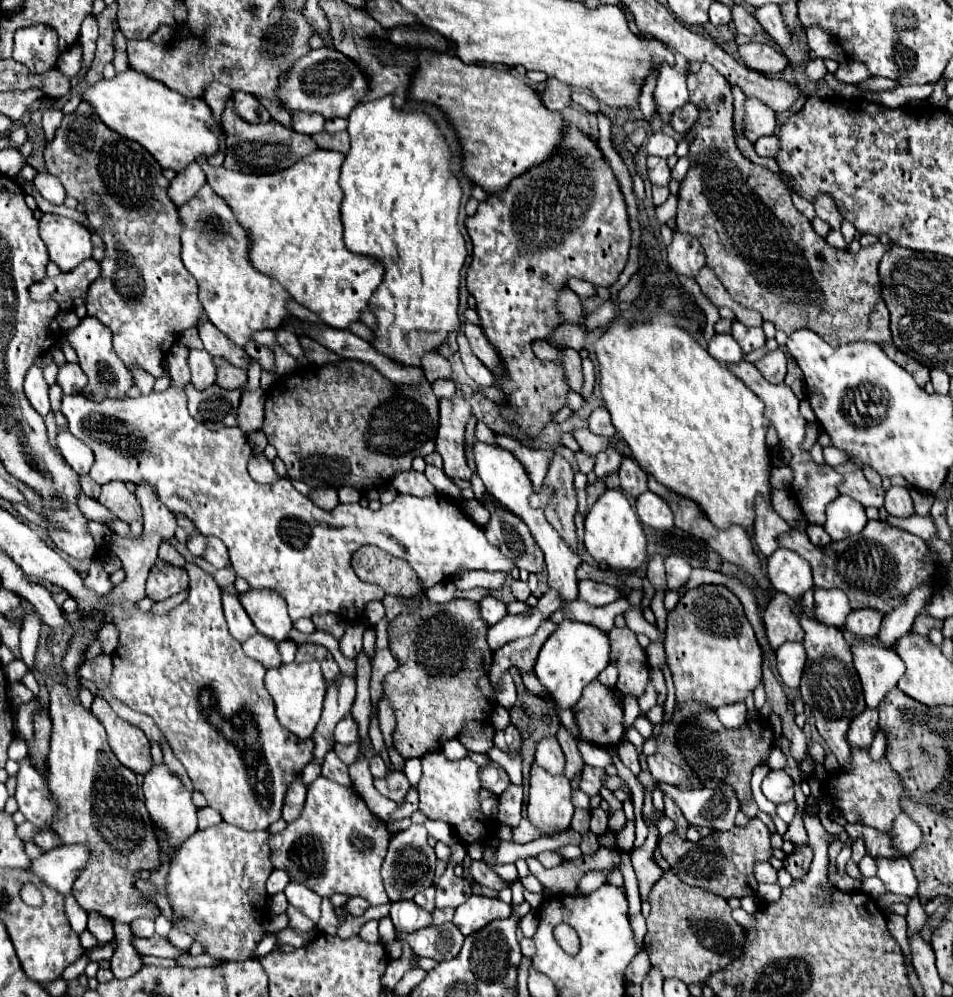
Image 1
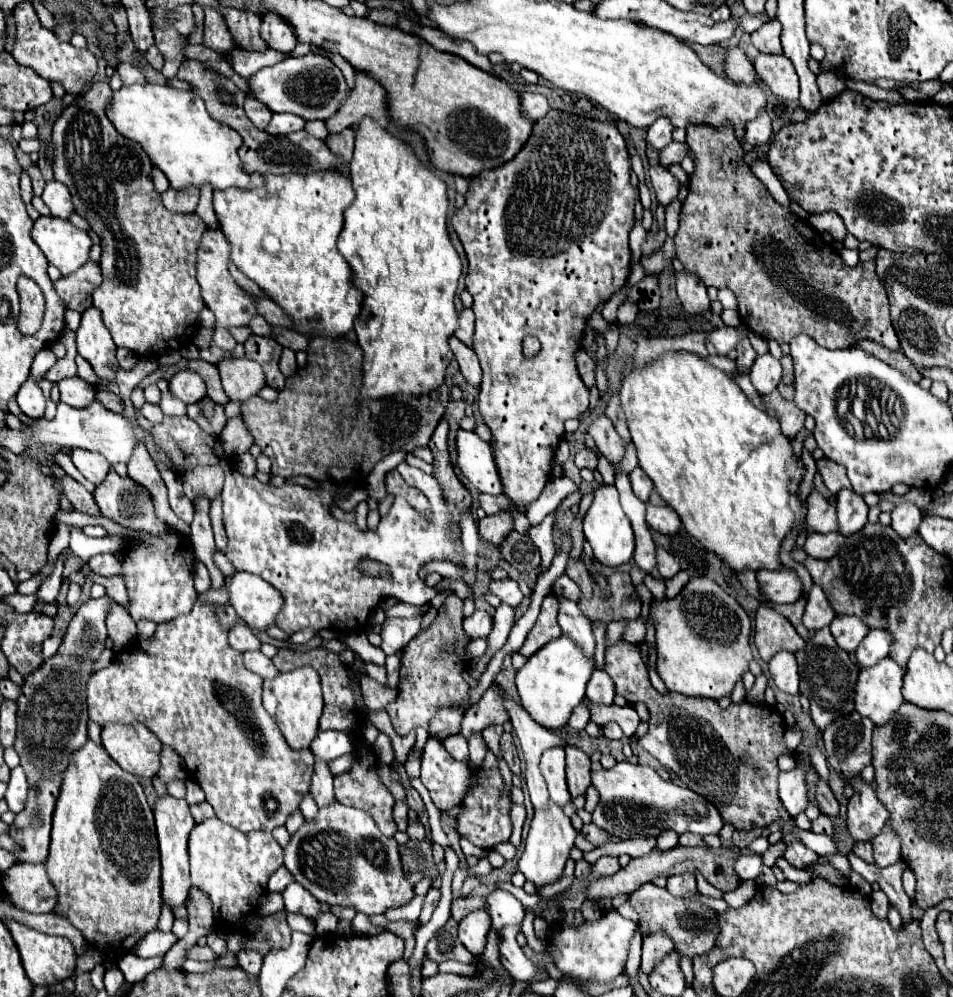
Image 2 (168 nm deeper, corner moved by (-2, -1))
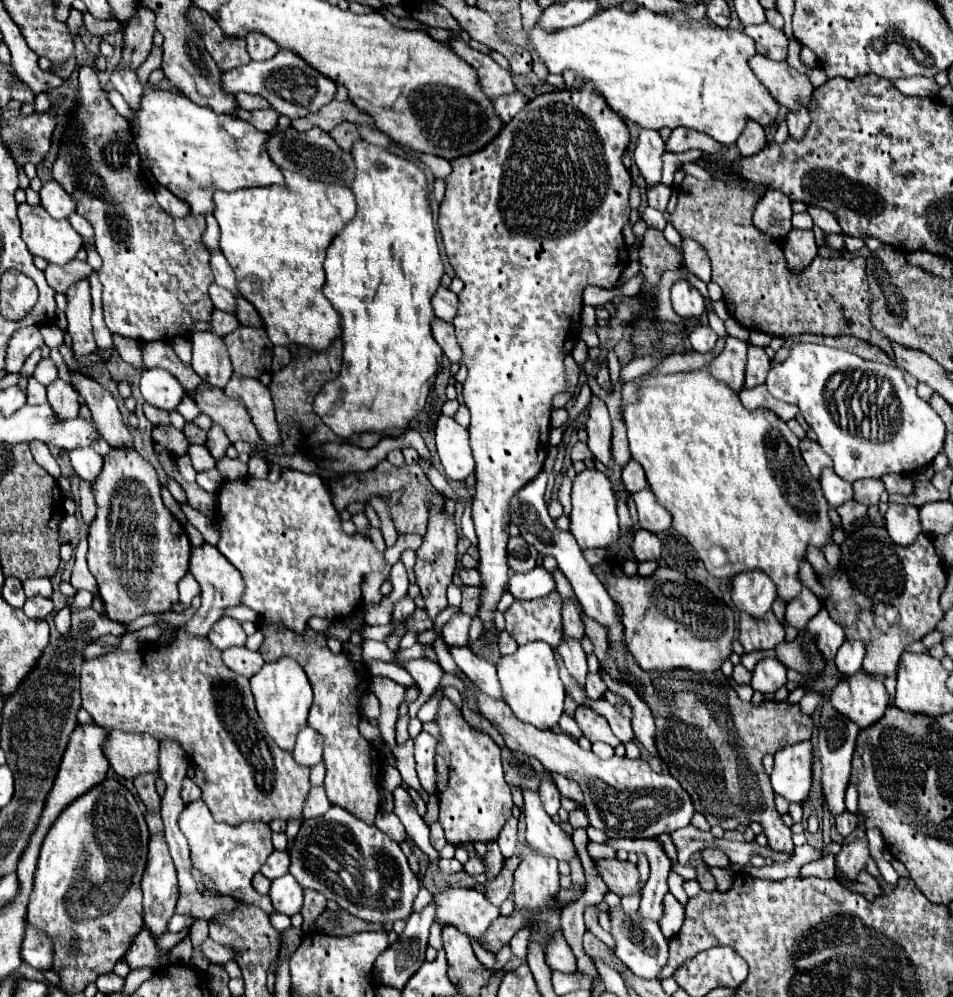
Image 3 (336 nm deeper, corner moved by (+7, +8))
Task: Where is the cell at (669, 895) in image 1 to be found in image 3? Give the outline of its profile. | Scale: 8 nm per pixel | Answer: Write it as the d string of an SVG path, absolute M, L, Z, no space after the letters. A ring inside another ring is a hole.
M598 859L598 873L616 895L630 895L638 891L638 869L630 861L620 859Z

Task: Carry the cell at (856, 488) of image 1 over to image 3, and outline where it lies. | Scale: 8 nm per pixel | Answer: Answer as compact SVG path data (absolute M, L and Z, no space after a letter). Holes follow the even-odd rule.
M808 437L800 439L800 451L802 451L802 457L810 469L810 473L818 479L820 477L820 471L822 467L832 467L830 463L830 457L822 451L822 447L816 443L816 441L810 441Z

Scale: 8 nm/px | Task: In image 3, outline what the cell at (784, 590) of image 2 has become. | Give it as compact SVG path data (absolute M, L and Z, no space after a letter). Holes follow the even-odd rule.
M762 571L740 573L732 579L732 601L750 617L764 617L776 599L776 587Z

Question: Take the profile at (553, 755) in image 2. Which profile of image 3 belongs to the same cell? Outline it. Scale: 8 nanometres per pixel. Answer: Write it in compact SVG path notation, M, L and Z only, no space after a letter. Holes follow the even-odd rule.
M546 771L546 779L542 779L542 787L540 787L540 801L544 805L544 811L554 817L560 809L560 795L558 795L558 789L554 787L552 783L552 777L550 773Z

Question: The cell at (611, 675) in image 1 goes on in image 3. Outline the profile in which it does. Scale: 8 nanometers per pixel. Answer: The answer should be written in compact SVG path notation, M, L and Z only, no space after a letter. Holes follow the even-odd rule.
M588 673L588 679L586 679L586 695L590 699L602 699L606 691L608 691L608 687L600 679L600 675L598 673Z

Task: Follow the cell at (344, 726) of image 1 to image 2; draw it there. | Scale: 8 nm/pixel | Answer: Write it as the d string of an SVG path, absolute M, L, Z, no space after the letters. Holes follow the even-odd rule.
M327 730L327 732L319 732L315 736L315 740L311 742L311 752L315 758L331 762L343 754L353 752L353 744L351 744L351 738L347 732Z

